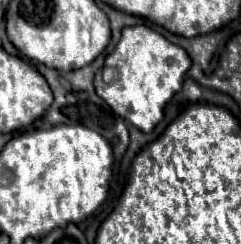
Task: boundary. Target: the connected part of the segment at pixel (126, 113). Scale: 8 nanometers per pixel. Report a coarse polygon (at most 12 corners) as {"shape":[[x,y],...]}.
{"shape":[[127,26],[97,94],[151,132],[181,90],[187,52],[149,26]]}

